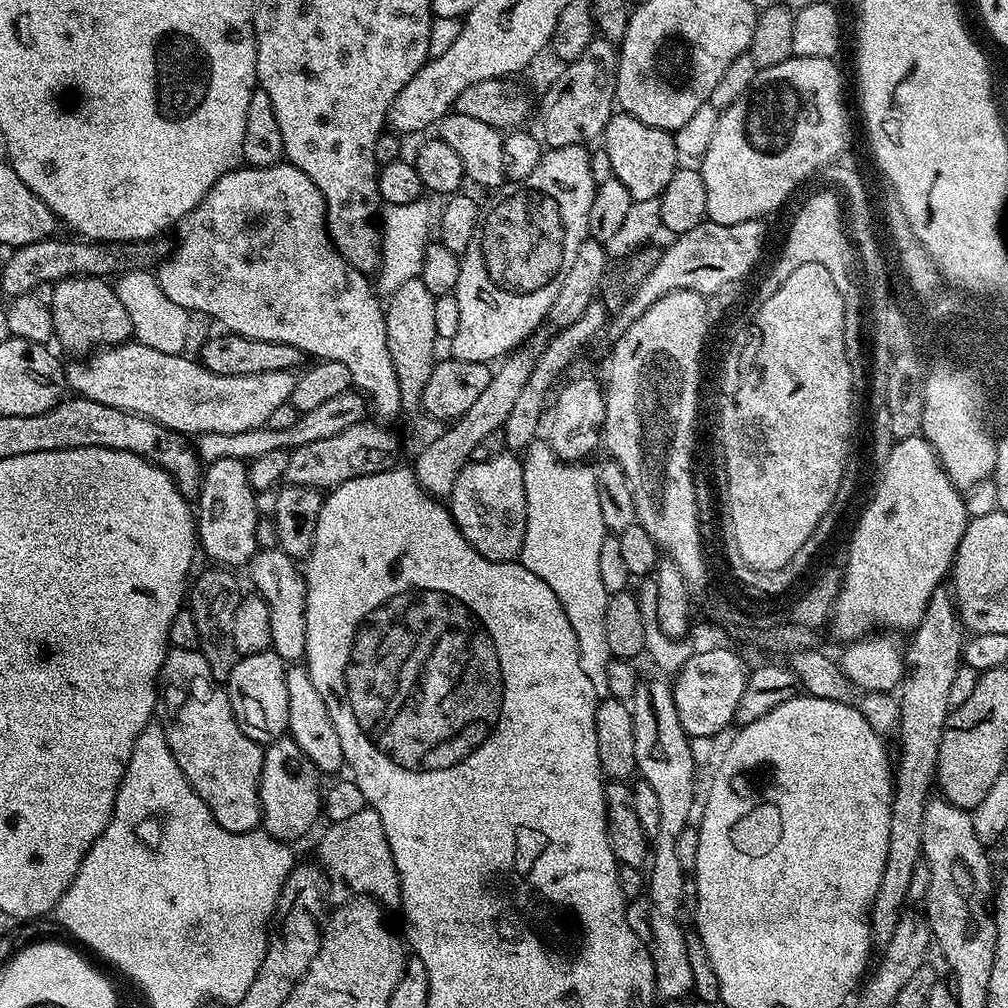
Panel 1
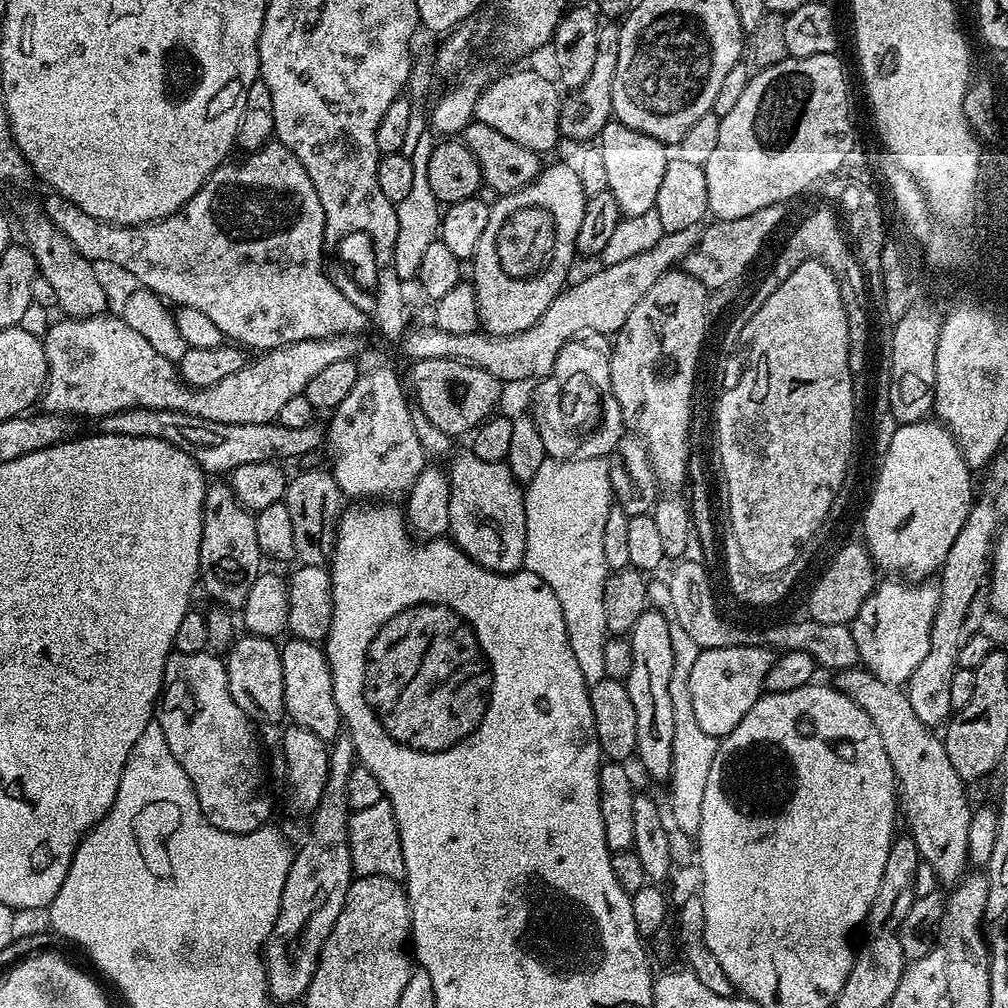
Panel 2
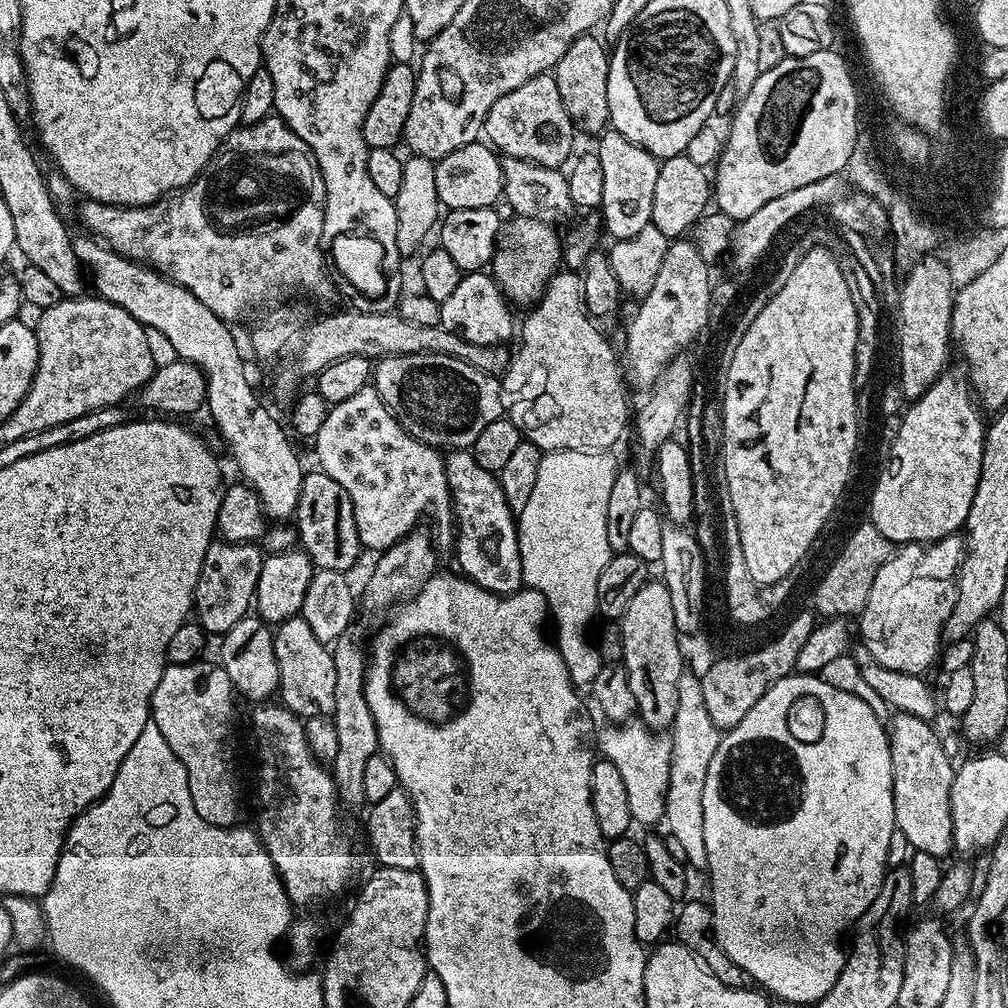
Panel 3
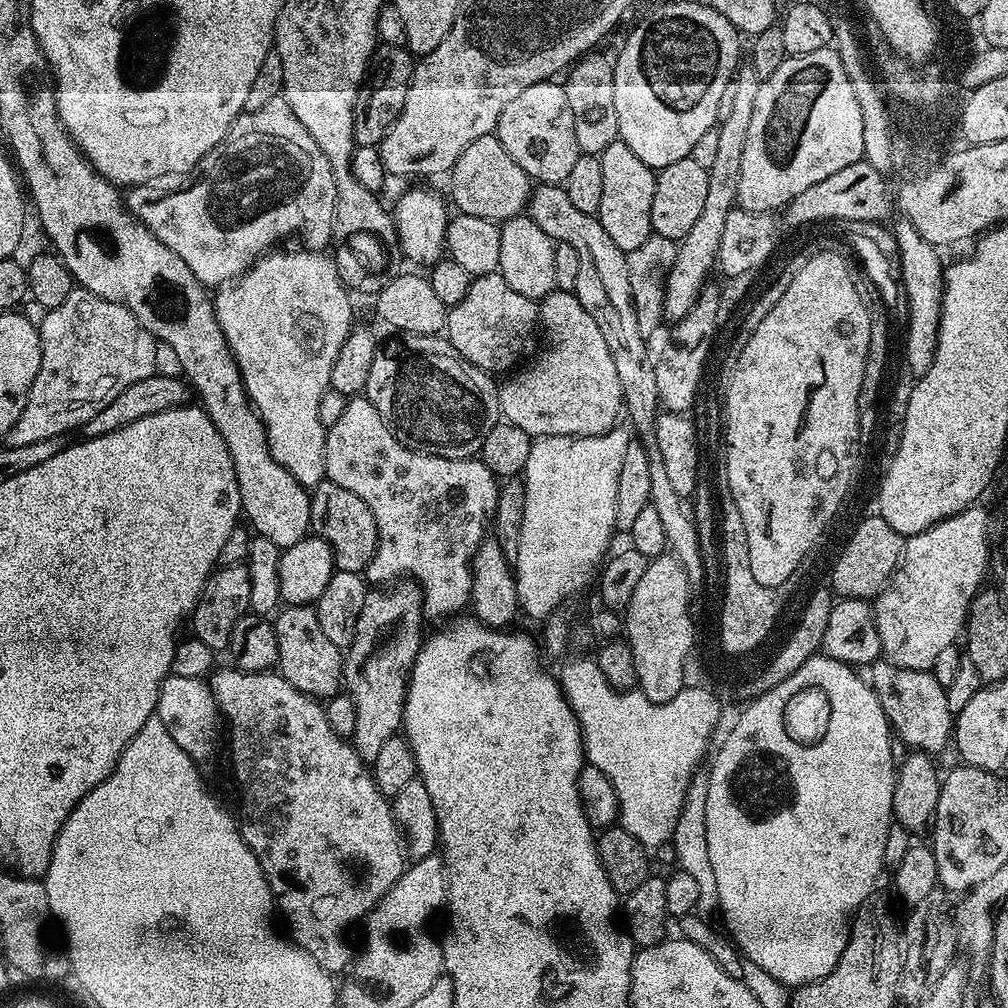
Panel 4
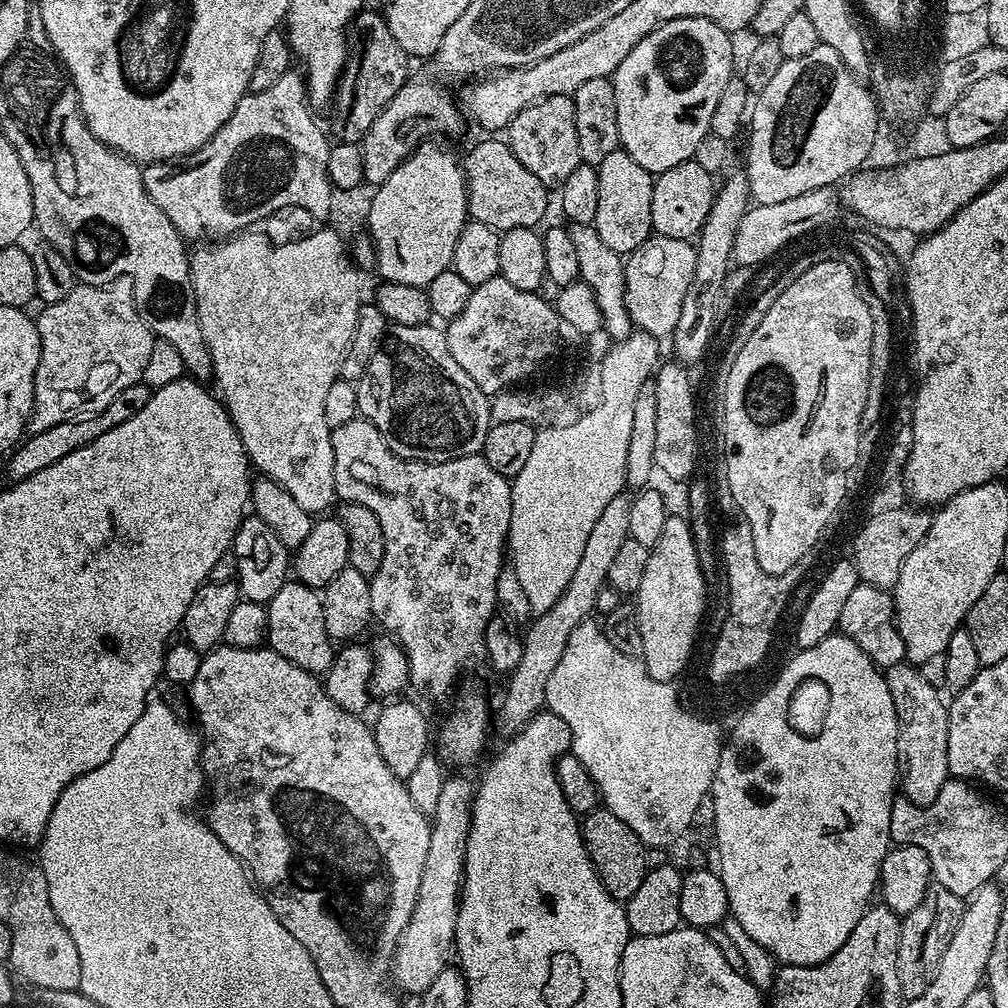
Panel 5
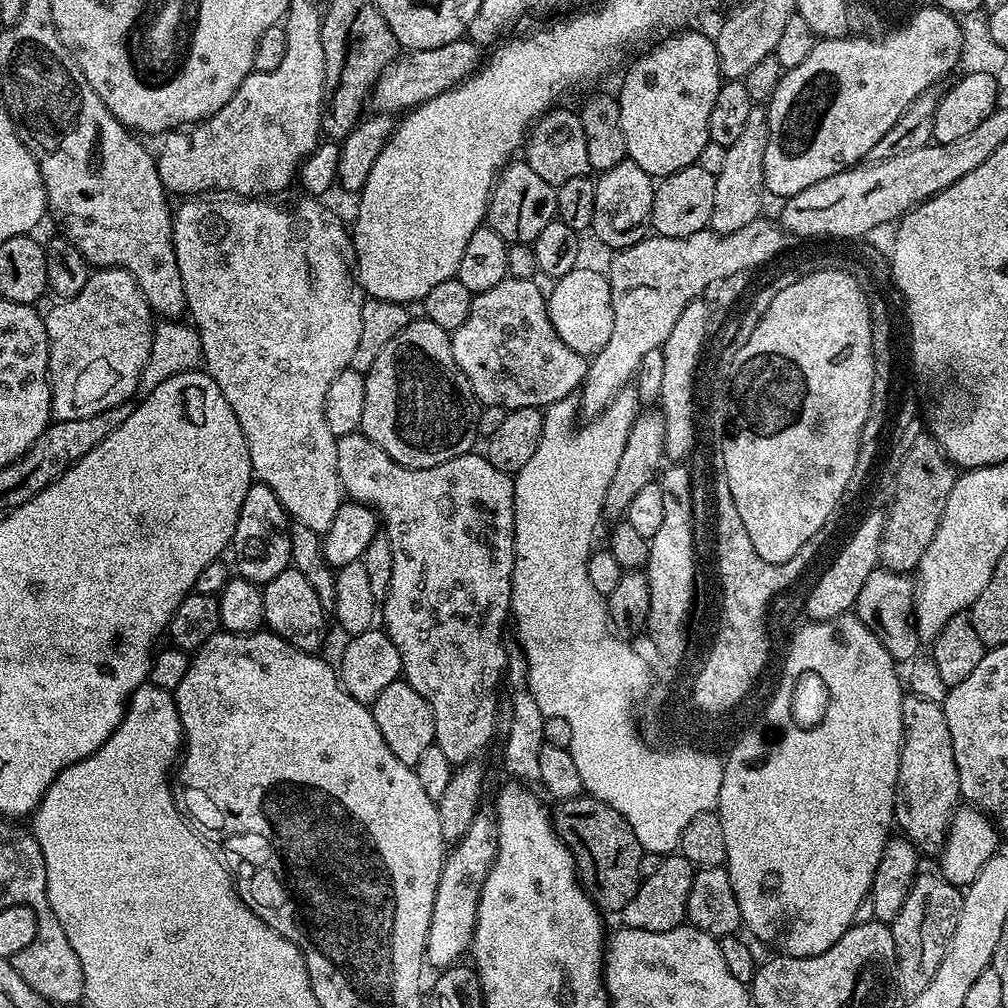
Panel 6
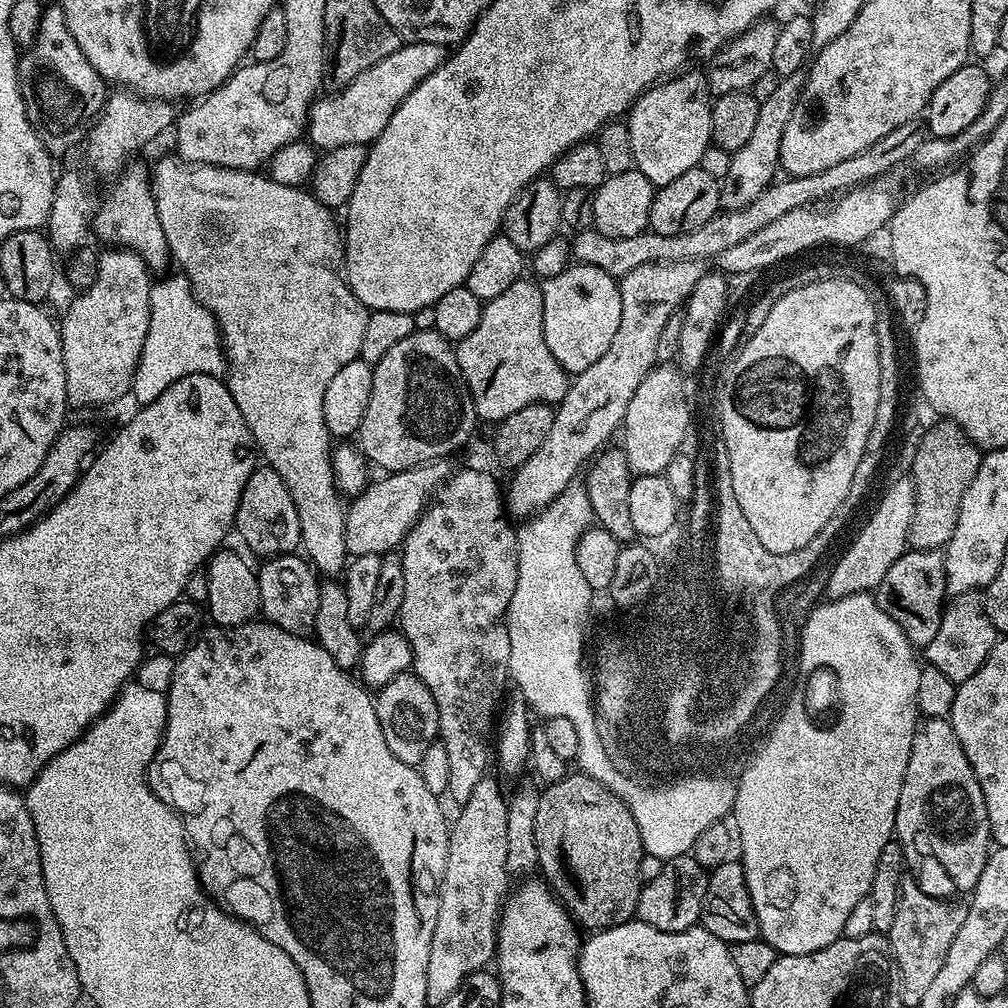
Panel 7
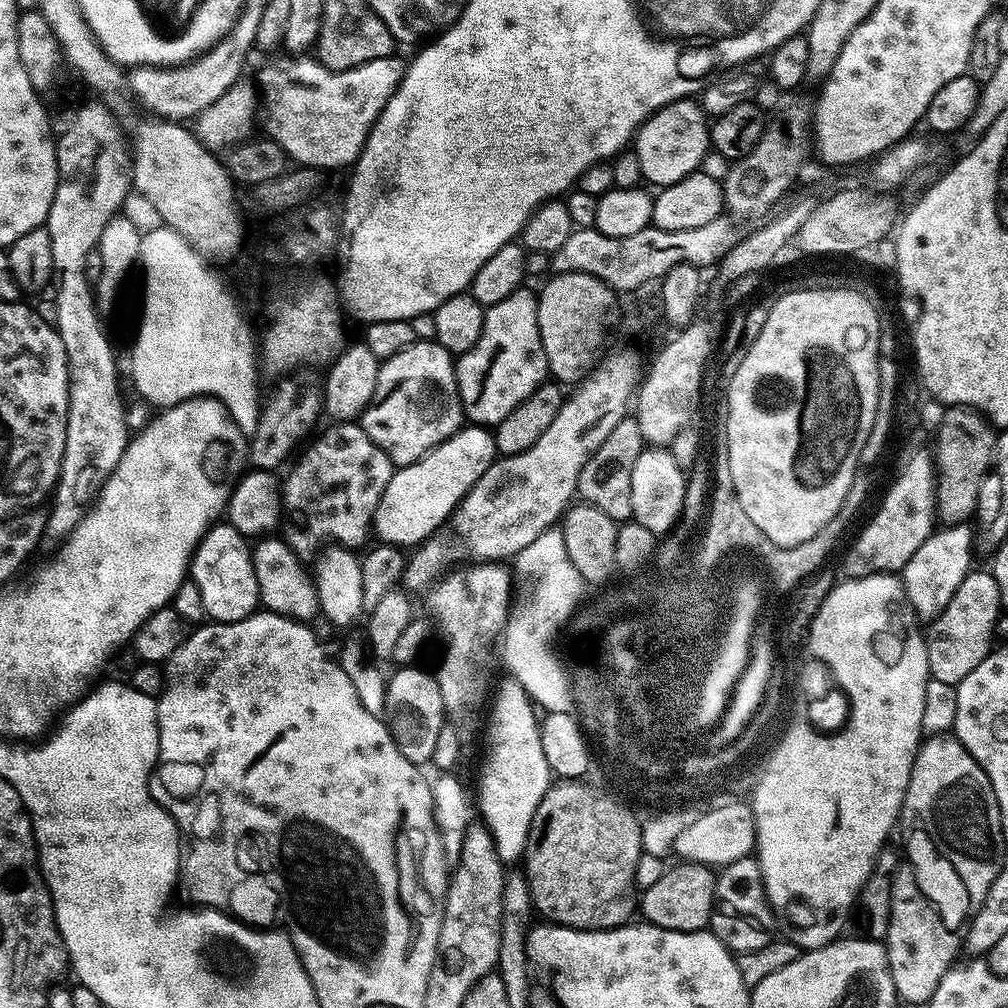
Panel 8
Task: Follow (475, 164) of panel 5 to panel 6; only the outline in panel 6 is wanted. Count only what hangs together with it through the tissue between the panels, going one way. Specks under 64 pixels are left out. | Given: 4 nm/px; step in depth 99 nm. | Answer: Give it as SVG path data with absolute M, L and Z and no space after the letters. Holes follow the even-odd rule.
M512 162L503 169L497 179L492 196L488 199L487 227L492 228L508 245L531 245L538 238L538 233L550 221L557 219L556 188L542 182L526 162Z

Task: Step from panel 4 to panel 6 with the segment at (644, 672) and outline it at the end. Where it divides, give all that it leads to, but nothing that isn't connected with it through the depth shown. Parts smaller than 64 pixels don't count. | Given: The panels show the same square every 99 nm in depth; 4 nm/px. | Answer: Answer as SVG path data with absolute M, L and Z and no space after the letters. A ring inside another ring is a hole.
M672 462L658 476L662 490L662 522L658 534L654 534L648 542L646 565L652 620L655 625L675 626L679 619L688 620L687 609L697 595L691 587L691 579L698 572L696 536L692 533L692 519L698 514L698 508L691 500L694 485L692 485L692 476L688 473L688 466L684 462Z

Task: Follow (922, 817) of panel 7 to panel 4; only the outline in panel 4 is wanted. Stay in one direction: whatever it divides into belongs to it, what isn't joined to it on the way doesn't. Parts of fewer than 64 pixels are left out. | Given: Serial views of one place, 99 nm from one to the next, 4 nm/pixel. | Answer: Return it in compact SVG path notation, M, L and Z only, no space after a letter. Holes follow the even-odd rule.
M881 658L870 666L870 672L872 689L876 692L878 702L882 702L882 710L899 743L901 740L902 743L909 744L909 749L929 754L937 754L936 752L942 751L947 744L949 747L954 714L950 706L946 706L945 688L934 679L931 671L906 670Z

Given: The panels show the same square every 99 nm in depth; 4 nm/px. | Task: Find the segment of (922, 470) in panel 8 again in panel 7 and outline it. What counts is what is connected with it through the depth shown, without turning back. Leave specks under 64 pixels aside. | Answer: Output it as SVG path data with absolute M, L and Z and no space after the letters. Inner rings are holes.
M896 484L887 499L882 499L880 510L875 519L864 528L863 536L856 542L855 547L844 557L840 567L830 574L826 591L828 600L841 600L859 592L871 593L872 588L880 588L886 578L886 570L894 566L894 562L909 547L908 531L914 518L916 495L912 484Z

